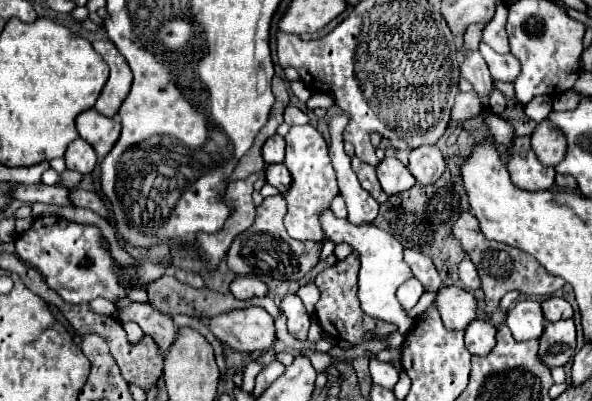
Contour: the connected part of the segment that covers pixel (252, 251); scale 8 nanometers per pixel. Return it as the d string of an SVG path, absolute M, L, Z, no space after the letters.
M281 194L265 198L263 204L257 206L257 218L253 226L235 238L227 252L227 266L233 272L245 276L267 274L277 280L299 280L319 262L319 248L321 248L319 242L297 242L289 238L283 226L285 210L287 206Z

